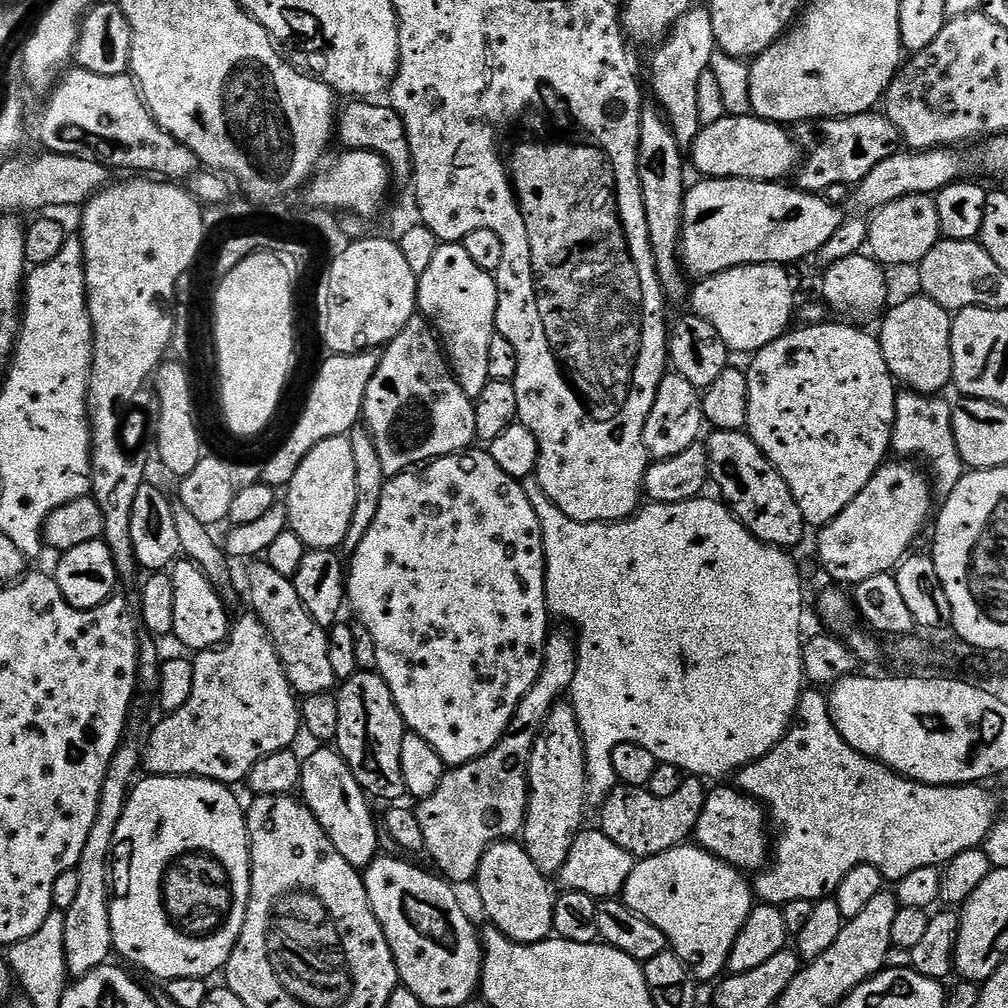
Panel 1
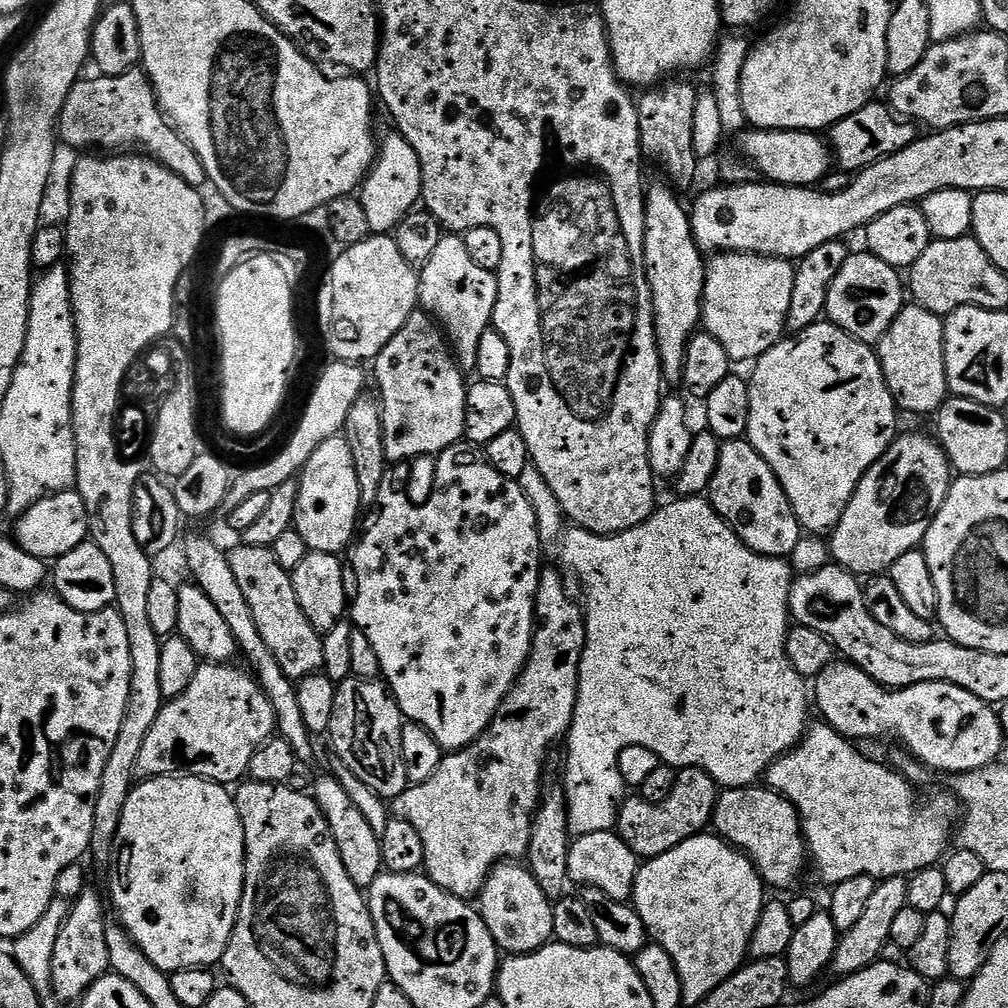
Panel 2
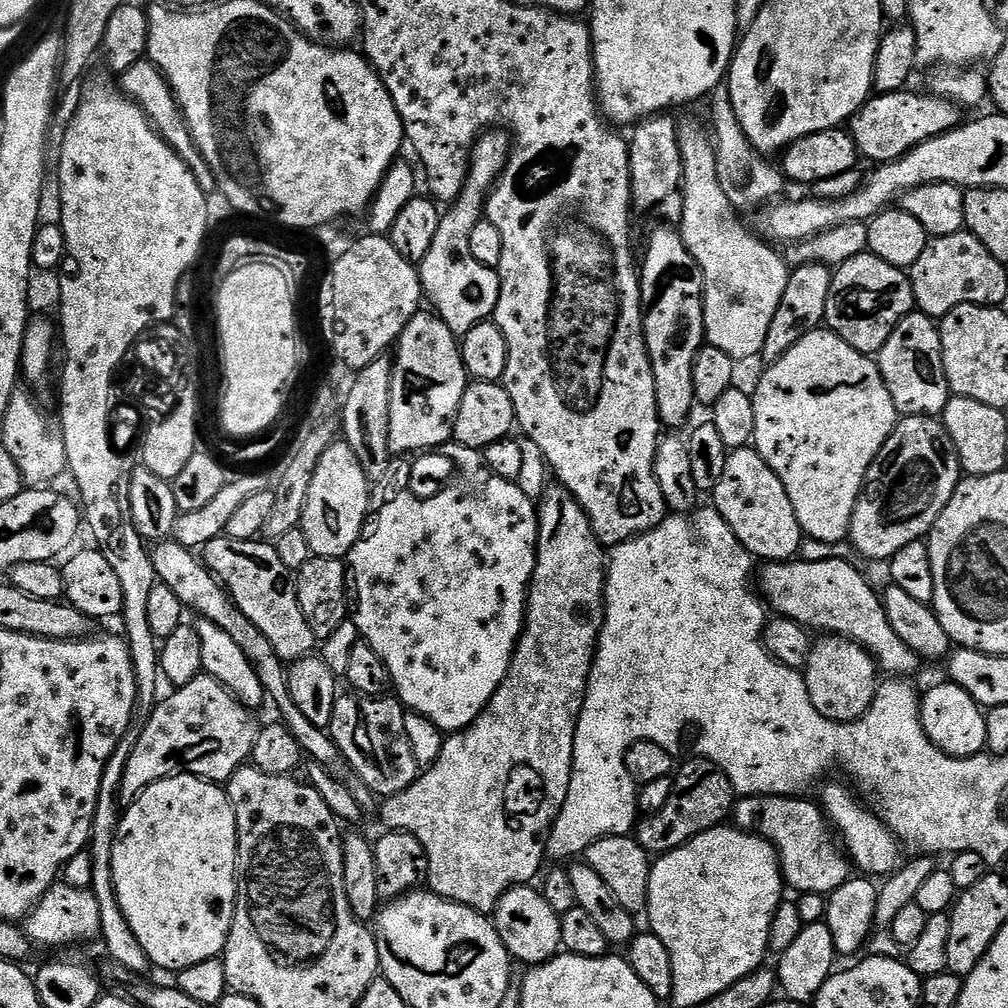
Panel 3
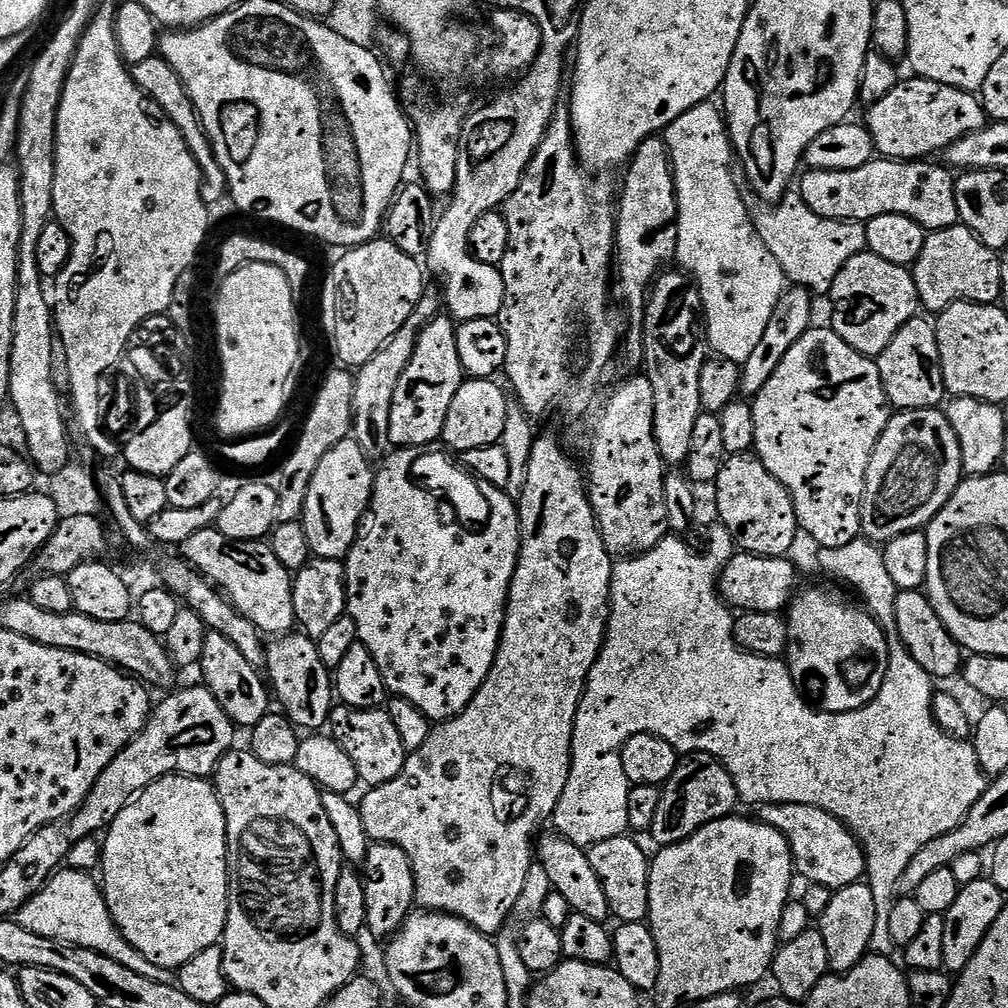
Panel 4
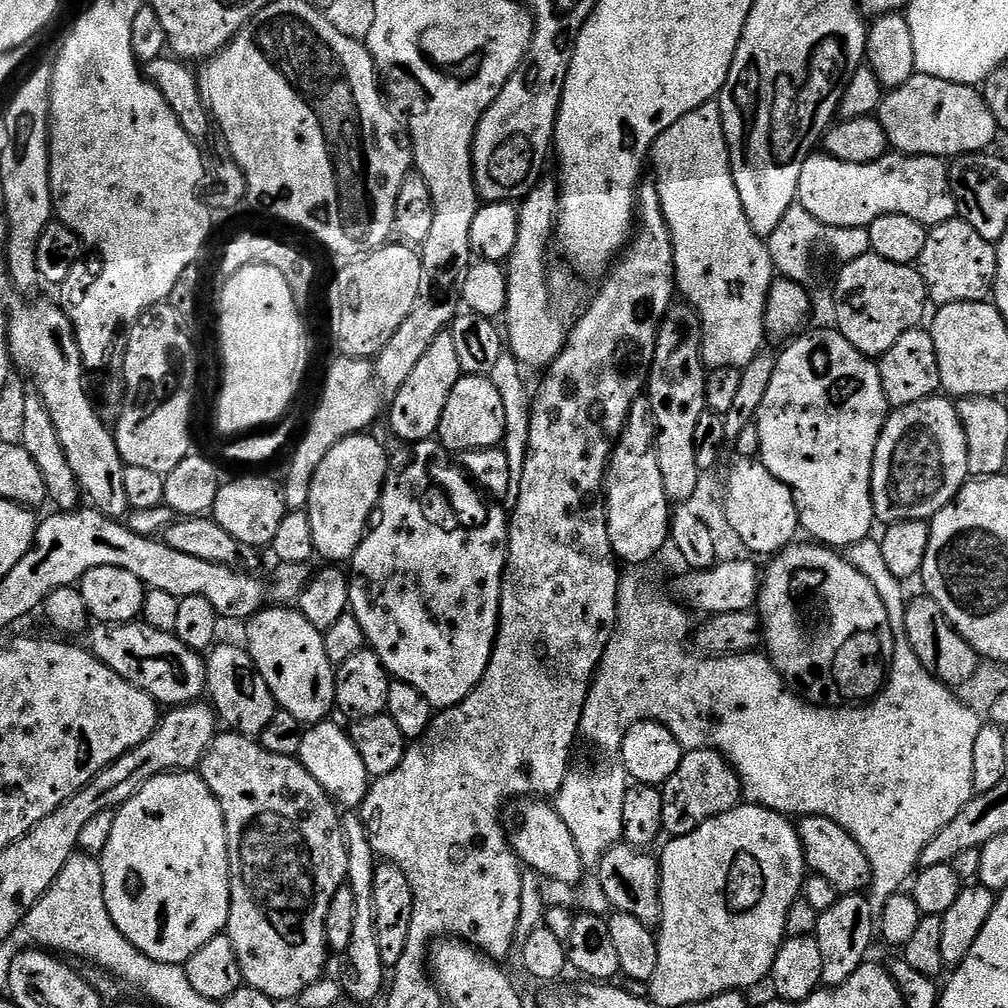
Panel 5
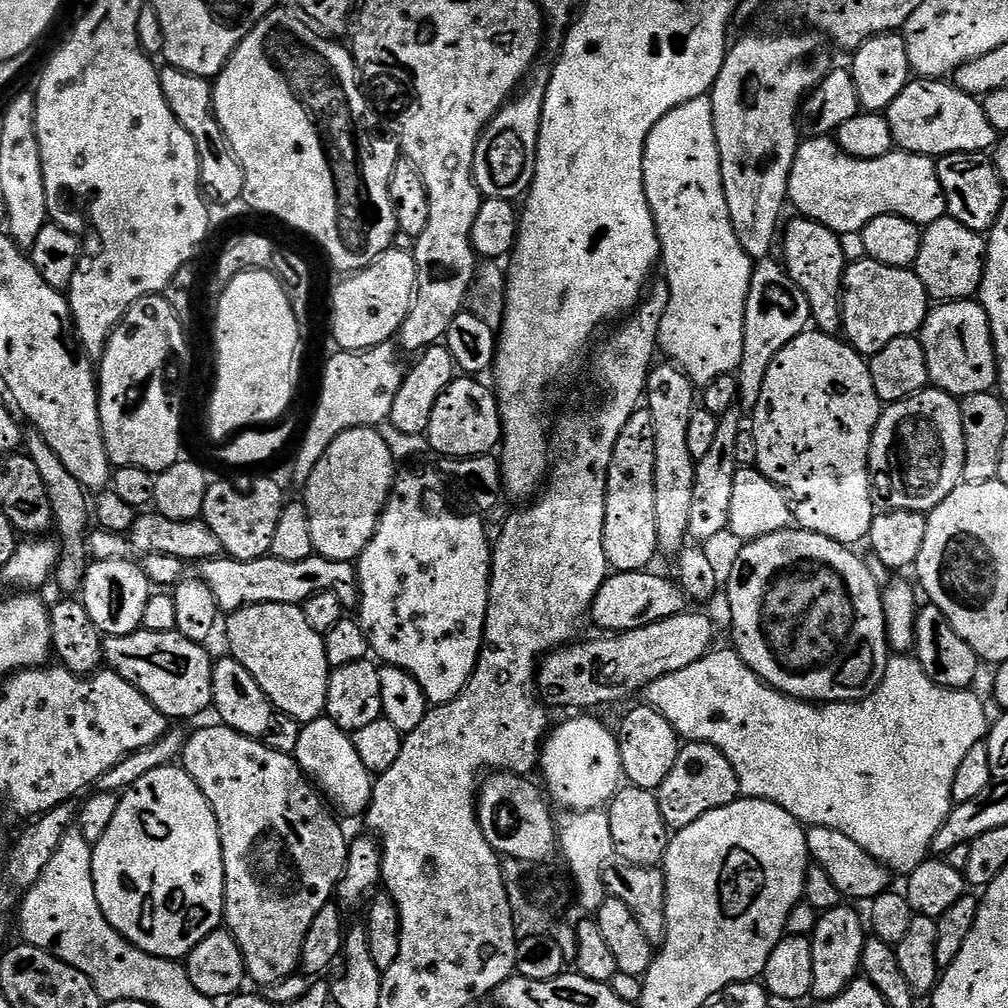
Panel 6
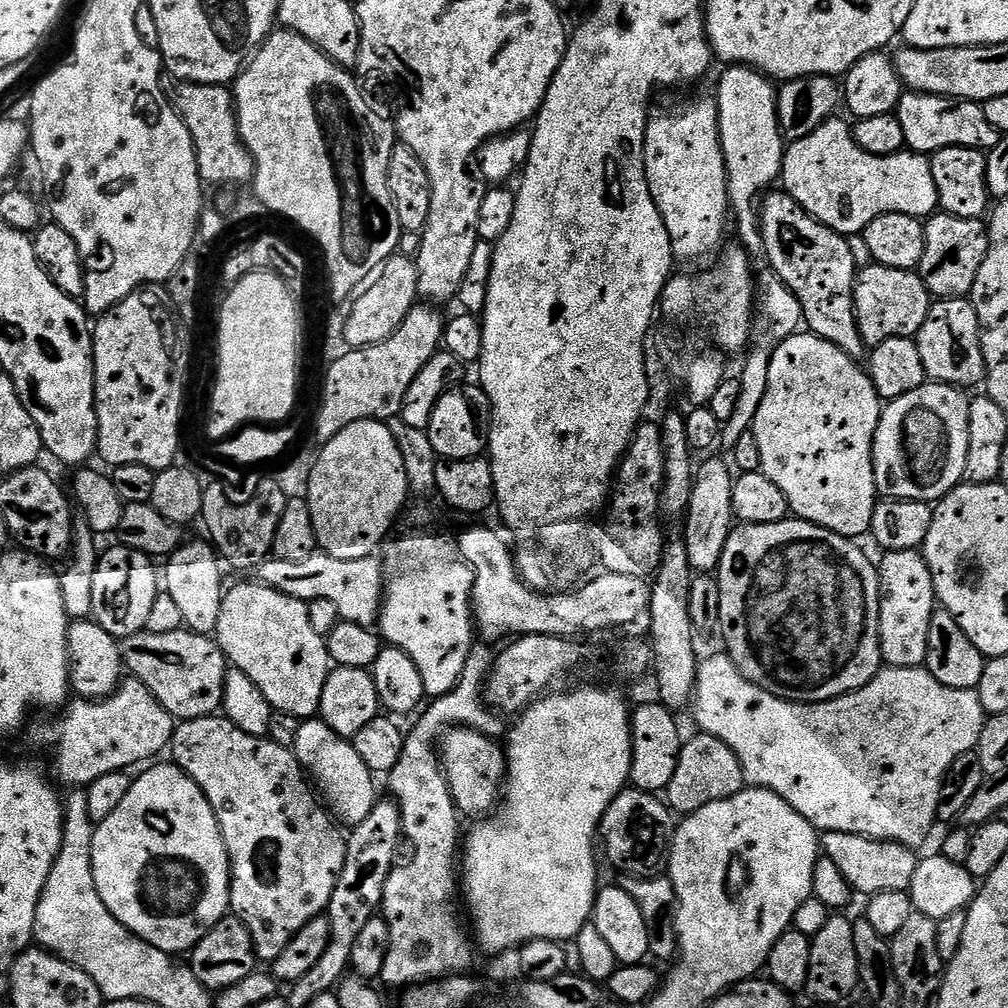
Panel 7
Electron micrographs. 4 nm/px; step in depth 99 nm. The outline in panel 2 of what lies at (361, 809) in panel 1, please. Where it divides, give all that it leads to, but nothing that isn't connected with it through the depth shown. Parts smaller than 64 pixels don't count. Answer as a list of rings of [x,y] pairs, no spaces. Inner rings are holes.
[[[326,774],[316,780],[316,785],[310,788],[311,795],[324,812],[326,822],[330,826],[330,834],[338,846],[338,854],[342,858],[342,866],[346,866],[346,874],[350,874],[350,882],[362,890],[372,887],[372,884],[385,871],[382,850],[380,849],[380,832],[368,821],[360,804],[355,804],[346,790],[342,788],[335,776]]]

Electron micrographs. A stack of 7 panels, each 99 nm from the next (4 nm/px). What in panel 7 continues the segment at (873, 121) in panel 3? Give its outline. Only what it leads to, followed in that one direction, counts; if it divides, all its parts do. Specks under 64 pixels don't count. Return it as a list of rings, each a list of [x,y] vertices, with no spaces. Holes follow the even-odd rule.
[[[905,91],[894,114],[900,120],[905,145],[917,154],[931,154],[943,148],[990,150],[1001,137],[1001,133],[986,122],[983,107],[970,100],[949,100],[946,96]]]

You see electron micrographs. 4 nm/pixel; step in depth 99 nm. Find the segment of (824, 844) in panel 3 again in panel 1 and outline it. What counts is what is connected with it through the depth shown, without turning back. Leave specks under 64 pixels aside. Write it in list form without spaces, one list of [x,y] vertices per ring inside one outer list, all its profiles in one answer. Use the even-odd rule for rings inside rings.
[[[716,786],[709,791],[702,806],[694,833],[695,843],[745,873],[759,873],[770,863],[770,817],[764,805],[753,796],[747,796],[735,786],[720,787],[724,786]]]

